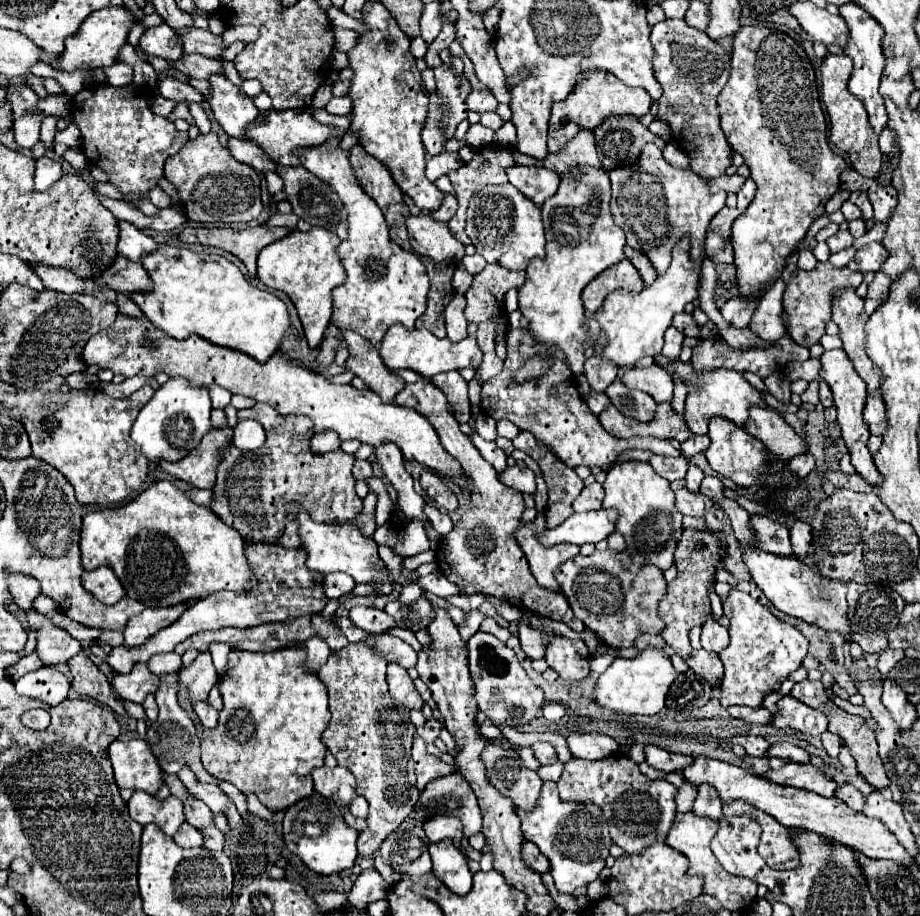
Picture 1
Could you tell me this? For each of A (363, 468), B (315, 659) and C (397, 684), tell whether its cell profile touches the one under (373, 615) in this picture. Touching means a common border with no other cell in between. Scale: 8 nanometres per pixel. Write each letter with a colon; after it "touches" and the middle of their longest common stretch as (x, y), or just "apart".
A: apart
B: apart
C: apart

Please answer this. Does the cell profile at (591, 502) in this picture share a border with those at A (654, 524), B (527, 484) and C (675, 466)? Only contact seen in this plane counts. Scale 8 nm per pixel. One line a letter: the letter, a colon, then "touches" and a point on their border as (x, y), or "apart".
A: touches (603, 495)
B: apart
C: apart

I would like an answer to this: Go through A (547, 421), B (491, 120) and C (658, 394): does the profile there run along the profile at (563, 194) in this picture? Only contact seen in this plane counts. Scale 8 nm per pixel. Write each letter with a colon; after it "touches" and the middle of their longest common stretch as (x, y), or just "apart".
A: touches (571, 370)
B: apart
C: apart

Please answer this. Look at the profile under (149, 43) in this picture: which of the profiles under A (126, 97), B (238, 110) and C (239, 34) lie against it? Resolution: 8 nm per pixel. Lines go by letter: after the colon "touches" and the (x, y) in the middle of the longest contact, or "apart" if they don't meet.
A: apart
B: apart
C: apart

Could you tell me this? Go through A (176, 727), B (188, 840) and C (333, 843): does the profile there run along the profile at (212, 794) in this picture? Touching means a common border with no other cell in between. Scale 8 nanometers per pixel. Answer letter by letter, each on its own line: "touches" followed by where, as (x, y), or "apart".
A: touches (205, 782)
B: apart
C: apart

